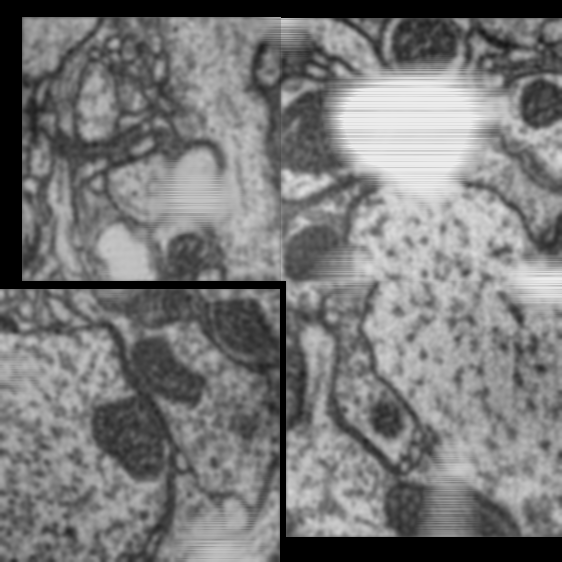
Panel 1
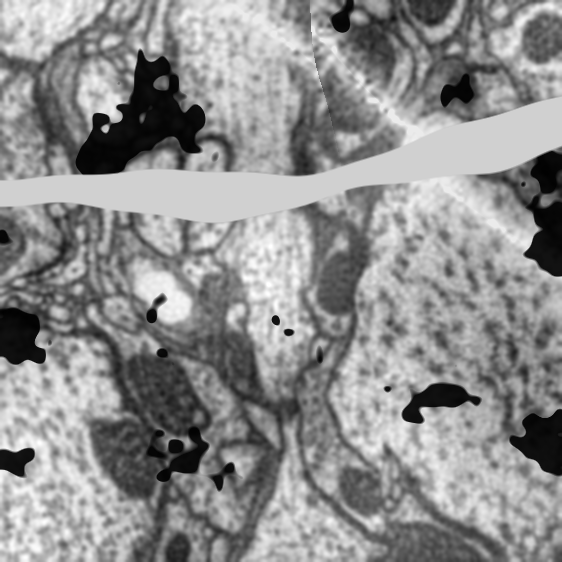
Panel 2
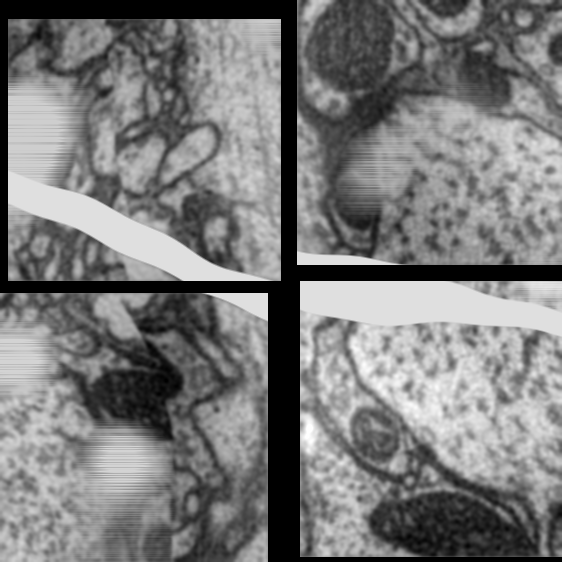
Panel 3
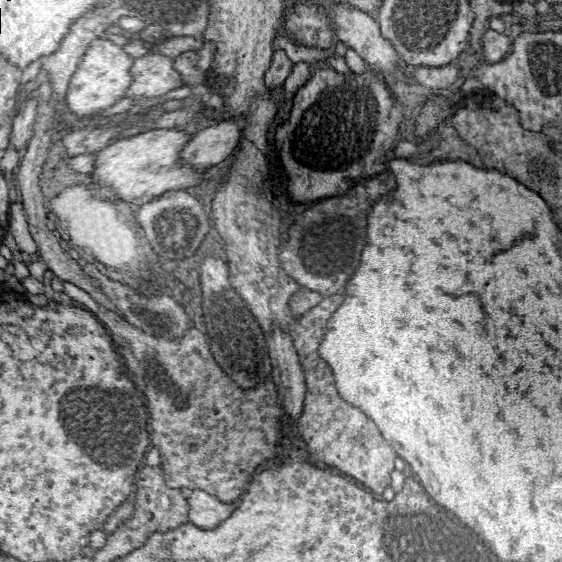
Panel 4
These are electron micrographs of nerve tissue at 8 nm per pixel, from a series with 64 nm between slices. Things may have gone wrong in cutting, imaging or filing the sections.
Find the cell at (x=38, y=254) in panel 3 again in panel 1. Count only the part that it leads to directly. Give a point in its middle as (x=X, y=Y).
(x=41, y=161)

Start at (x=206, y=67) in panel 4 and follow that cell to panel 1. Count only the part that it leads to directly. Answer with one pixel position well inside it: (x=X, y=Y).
(x=160, y=73)

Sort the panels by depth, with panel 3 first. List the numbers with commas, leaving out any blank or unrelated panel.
3, 2, 1, 4

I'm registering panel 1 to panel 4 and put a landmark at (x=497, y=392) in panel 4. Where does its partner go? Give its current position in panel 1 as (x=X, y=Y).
(x=517, y=372)

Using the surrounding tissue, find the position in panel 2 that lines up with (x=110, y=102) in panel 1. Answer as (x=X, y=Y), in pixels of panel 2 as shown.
(x=116, y=96)

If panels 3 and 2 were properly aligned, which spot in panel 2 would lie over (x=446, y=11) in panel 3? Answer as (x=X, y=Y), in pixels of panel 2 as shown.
(x=437, y=21)

